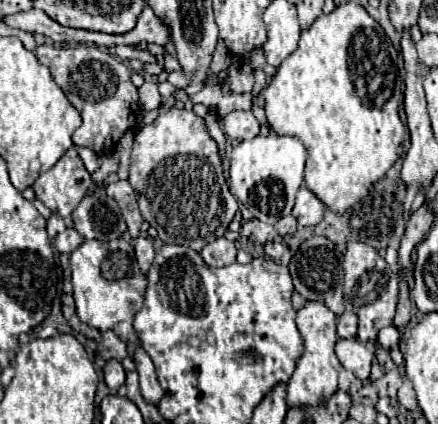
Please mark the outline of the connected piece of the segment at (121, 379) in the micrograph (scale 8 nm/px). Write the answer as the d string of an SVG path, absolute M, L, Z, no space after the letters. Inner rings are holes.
M115 359L107 361L103 367L103 379L111 391L117 391L125 383L125 371L123 371L121 363Z

